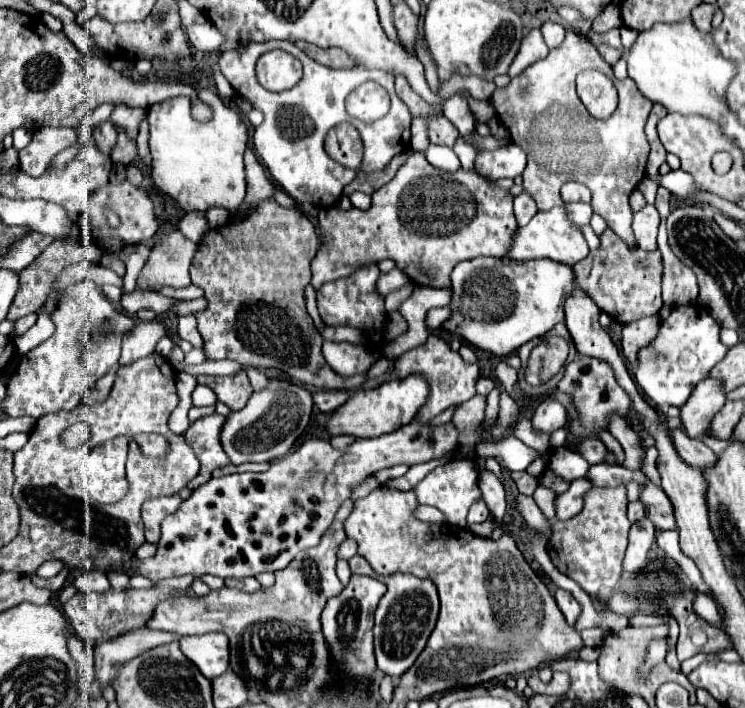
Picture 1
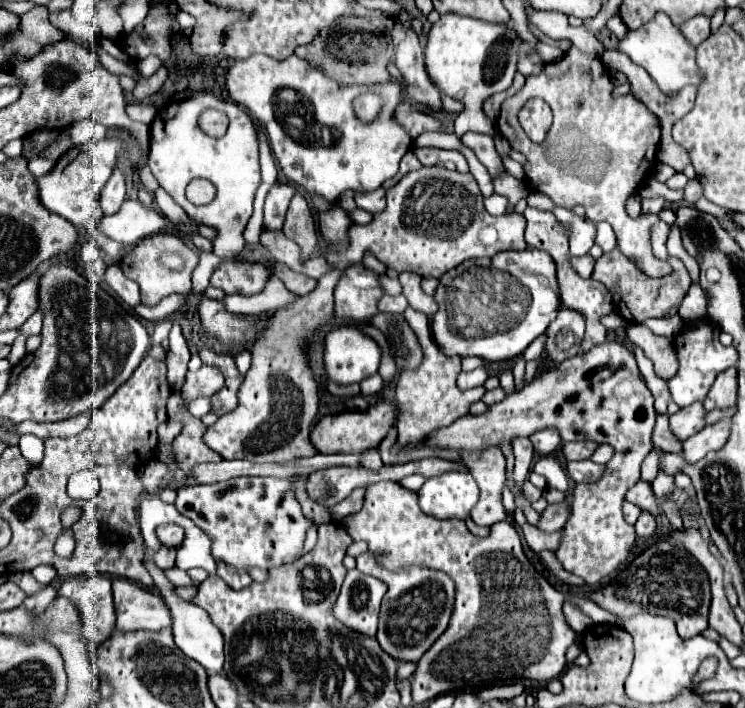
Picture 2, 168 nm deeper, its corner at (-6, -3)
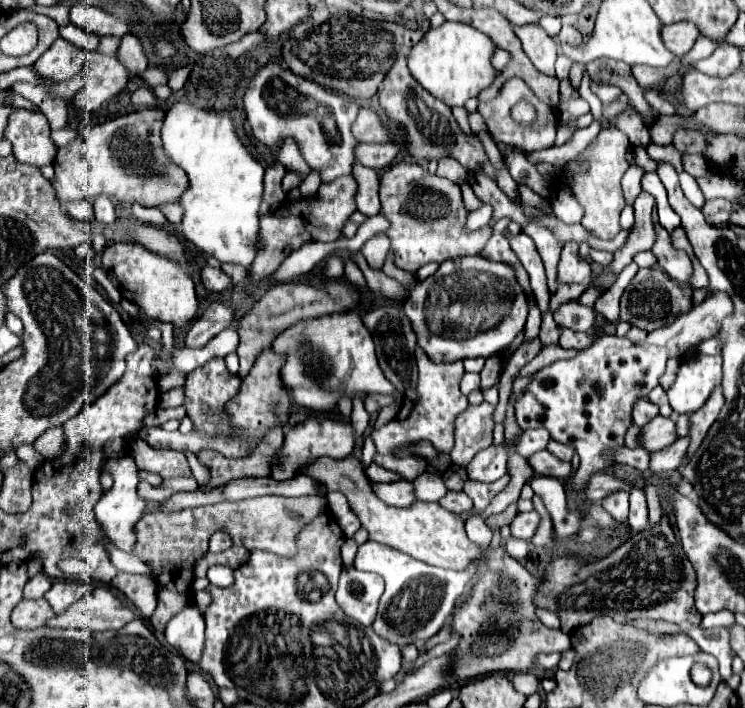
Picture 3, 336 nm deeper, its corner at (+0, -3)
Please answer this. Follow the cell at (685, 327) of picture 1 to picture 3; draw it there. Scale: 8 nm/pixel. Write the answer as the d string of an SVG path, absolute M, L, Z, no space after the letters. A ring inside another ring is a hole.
M692 353L682 357L674 385L666 391L670 407L676 413L694 413L698 411L712 389L722 383L722 357L710 357Z

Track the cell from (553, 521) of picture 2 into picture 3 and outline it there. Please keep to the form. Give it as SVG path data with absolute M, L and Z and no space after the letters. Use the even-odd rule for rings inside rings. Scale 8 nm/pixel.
M530 511L530 513L518 513L510 527L512 527L514 537L530 541L532 535L536 533L538 525L540 525L540 515L536 511Z

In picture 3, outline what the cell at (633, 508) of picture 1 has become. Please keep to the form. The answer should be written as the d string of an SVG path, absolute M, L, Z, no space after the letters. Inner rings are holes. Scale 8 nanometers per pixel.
M614 493L612 497L606 497L602 505L612 513L612 517L616 517L618 523L628 521L628 493Z

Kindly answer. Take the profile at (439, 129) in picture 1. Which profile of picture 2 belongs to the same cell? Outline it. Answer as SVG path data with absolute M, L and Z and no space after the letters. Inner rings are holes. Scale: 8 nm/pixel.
M408 101L400 103L400 109L394 113L394 117L398 119L398 125L406 127L412 139L416 139L424 131L442 131L442 125L432 115L428 115L422 107L412 105Z

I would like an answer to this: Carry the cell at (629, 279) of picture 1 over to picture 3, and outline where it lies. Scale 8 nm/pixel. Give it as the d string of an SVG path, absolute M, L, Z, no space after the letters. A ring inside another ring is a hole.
M660 267L640 269L620 299L620 319L644 331L652 331L672 323L680 313L686 313L690 309L690 297L692 289L688 285L682 285L680 289L680 283L672 281Z

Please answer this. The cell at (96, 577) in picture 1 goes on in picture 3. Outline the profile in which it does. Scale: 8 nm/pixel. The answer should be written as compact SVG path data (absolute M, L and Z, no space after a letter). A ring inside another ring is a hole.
M56 581L56 583L52 583L52 587L44 595L44 599L50 603L54 613L60 615L60 613L66 613L68 607L78 603L92 591L94 591L94 585L88 585L82 581Z

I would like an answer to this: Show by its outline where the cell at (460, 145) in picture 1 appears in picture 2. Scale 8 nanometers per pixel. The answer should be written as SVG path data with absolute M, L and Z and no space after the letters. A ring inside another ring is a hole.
M446 13L432 25L424 49L424 65L440 93L464 103L464 111L456 119L458 137L466 131L496 133L496 125L484 115L482 103L486 97L506 91L512 85L520 45L522 41L514 29L456 13Z

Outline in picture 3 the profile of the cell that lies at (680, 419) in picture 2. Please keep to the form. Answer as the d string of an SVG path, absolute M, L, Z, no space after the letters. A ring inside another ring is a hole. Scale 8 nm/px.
M658 415L656 419L652 419L652 423L642 429L640 439L644 449L660 451L676 441L676 423L670 417Z

